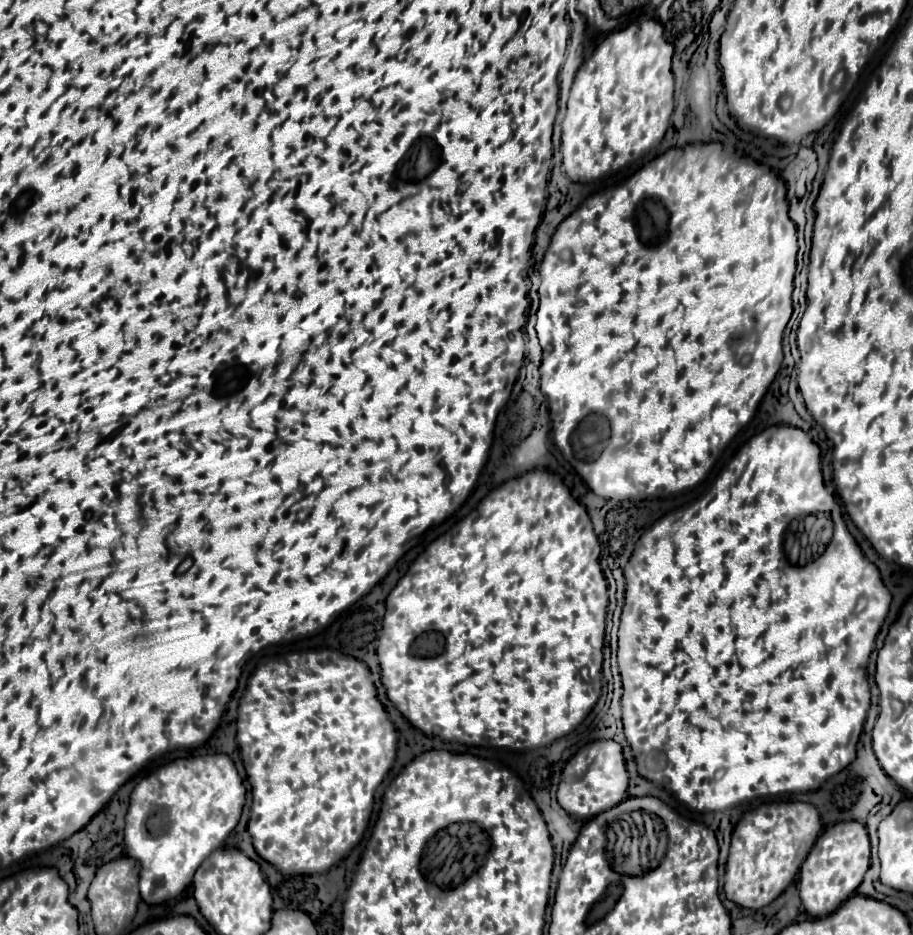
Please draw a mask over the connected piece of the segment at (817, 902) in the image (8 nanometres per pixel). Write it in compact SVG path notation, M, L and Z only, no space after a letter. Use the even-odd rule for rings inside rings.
M857 820L837 822L827 828L811 848L811 854L805 858L799 872L799 896L809 916L825 916L831 914L843 900L855 894L857 886L863 880L865 870L869 868L871 844L867 836L867 828Z

